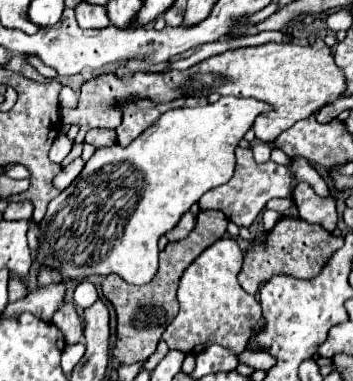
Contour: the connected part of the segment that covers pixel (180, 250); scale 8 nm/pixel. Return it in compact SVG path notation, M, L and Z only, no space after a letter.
M215 210L199 212L195 230L185 240L169 242L167 248L159 254L159 272L149 284L131 286L117 274L109 274L103 278L101 294L107 298L107 302L113 304L117 314L117 330L115 330L117 338L111 350L113 358L117 358L121 364L135 364L135 362L145 362L155 352L157 342L161 340L161 334L179 312L179 302L175 294L177 294L177 284L181 274L205 248L209 248L213 242L225 236L227 224L229 220L223 212L215 212Z

